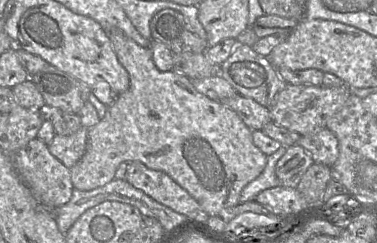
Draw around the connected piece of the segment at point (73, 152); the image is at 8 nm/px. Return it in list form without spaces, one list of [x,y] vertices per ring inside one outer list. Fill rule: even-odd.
[[[81,126],[78,131],[68,136],[55,134],[48,144],[48,149],[54,157],[70,169],[86,151],[87,132],[88,128]]]

